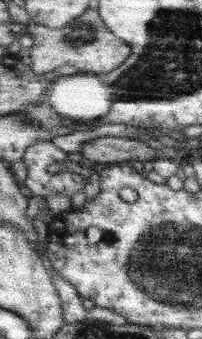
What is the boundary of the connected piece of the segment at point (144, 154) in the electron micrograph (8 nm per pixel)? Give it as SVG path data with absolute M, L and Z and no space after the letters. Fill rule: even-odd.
M99 137L83 143L81 157L89 163L101 165L123 165L133 161L157 161L157 151L145 145L139 139L123 139L123 137Z

